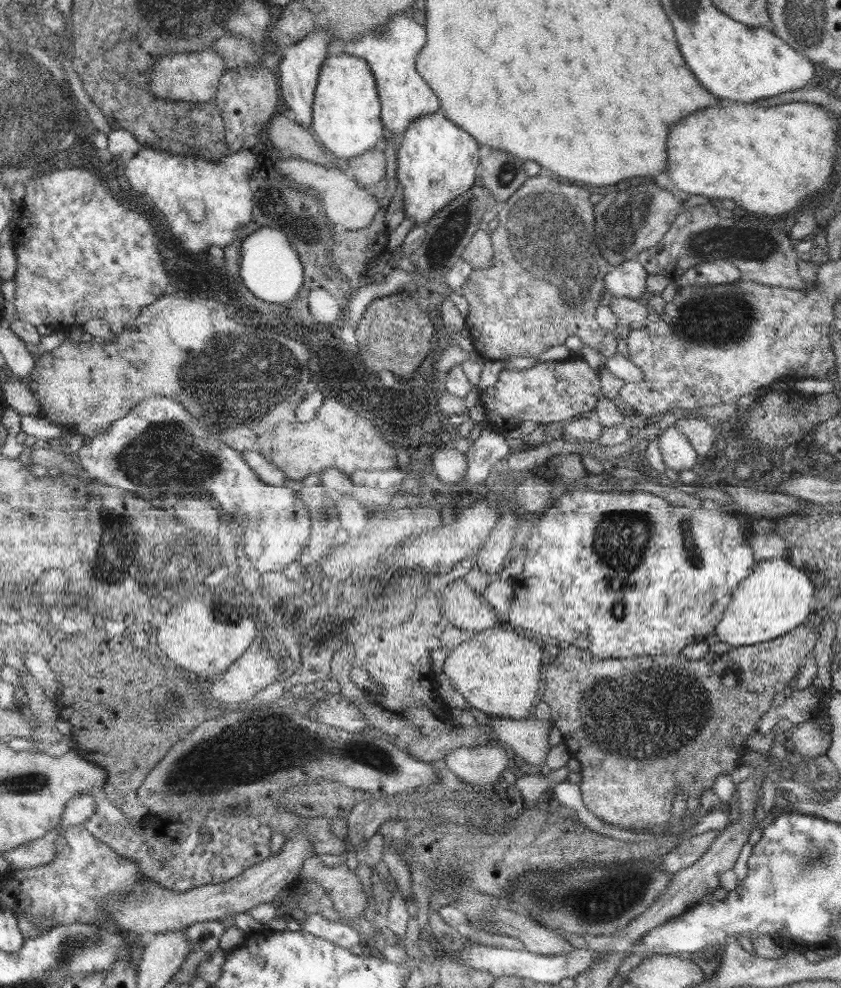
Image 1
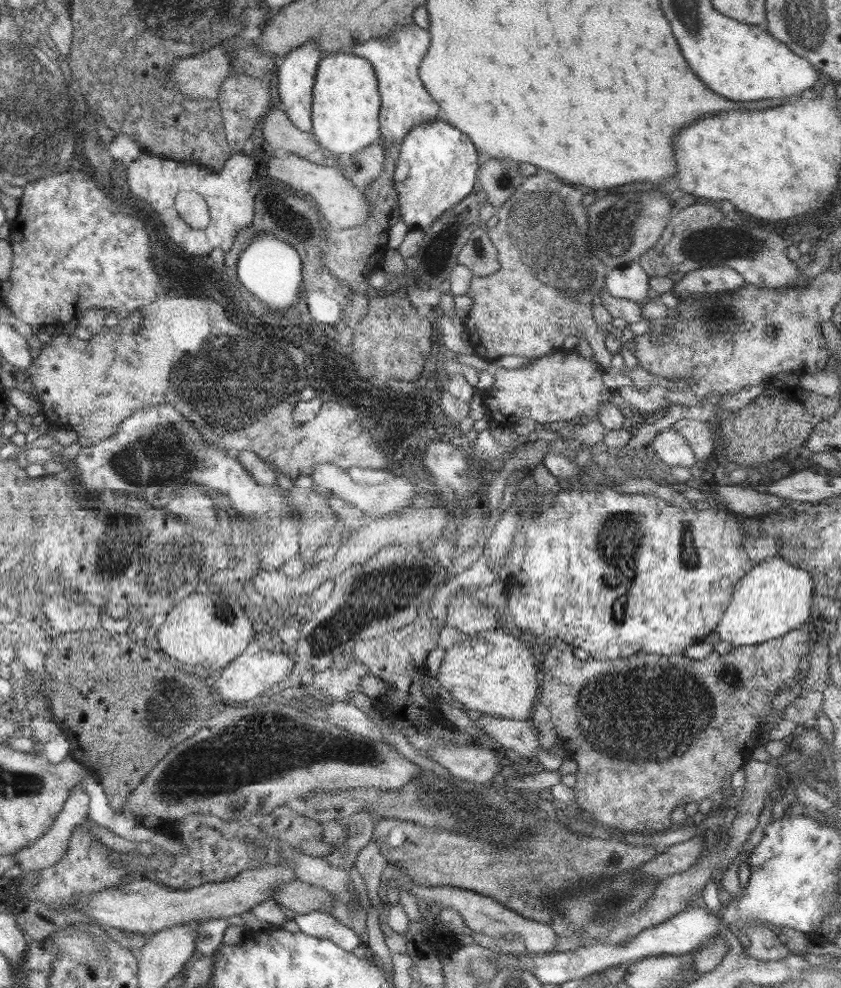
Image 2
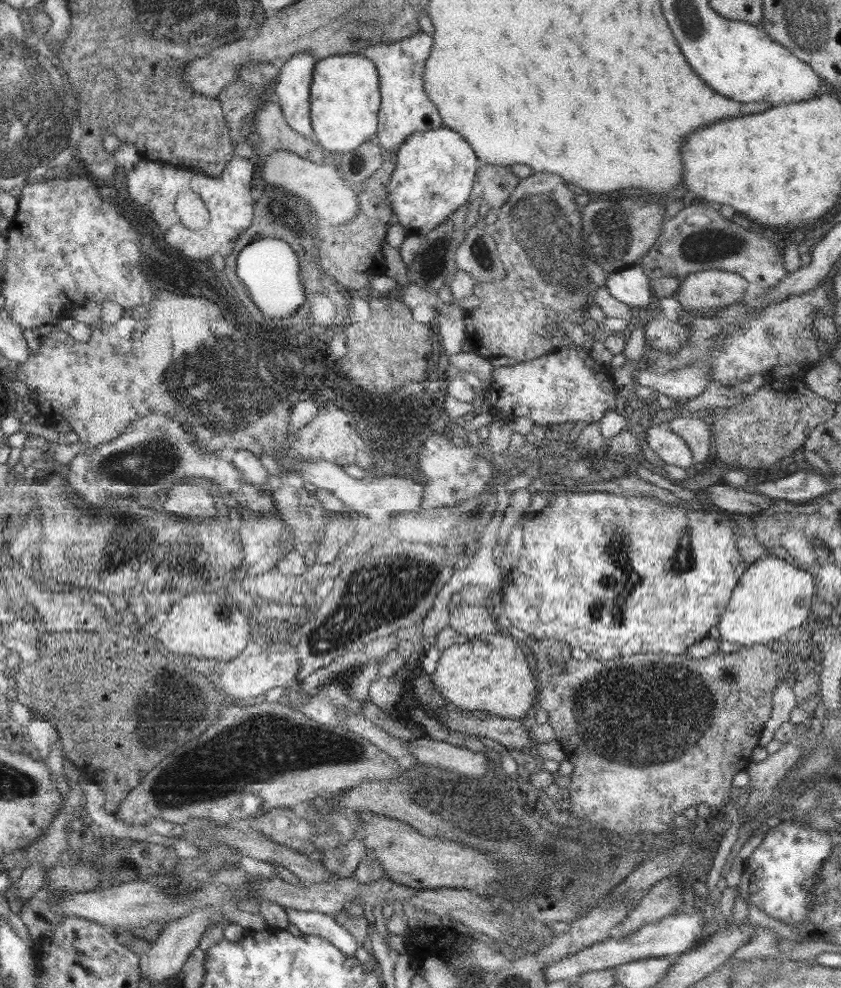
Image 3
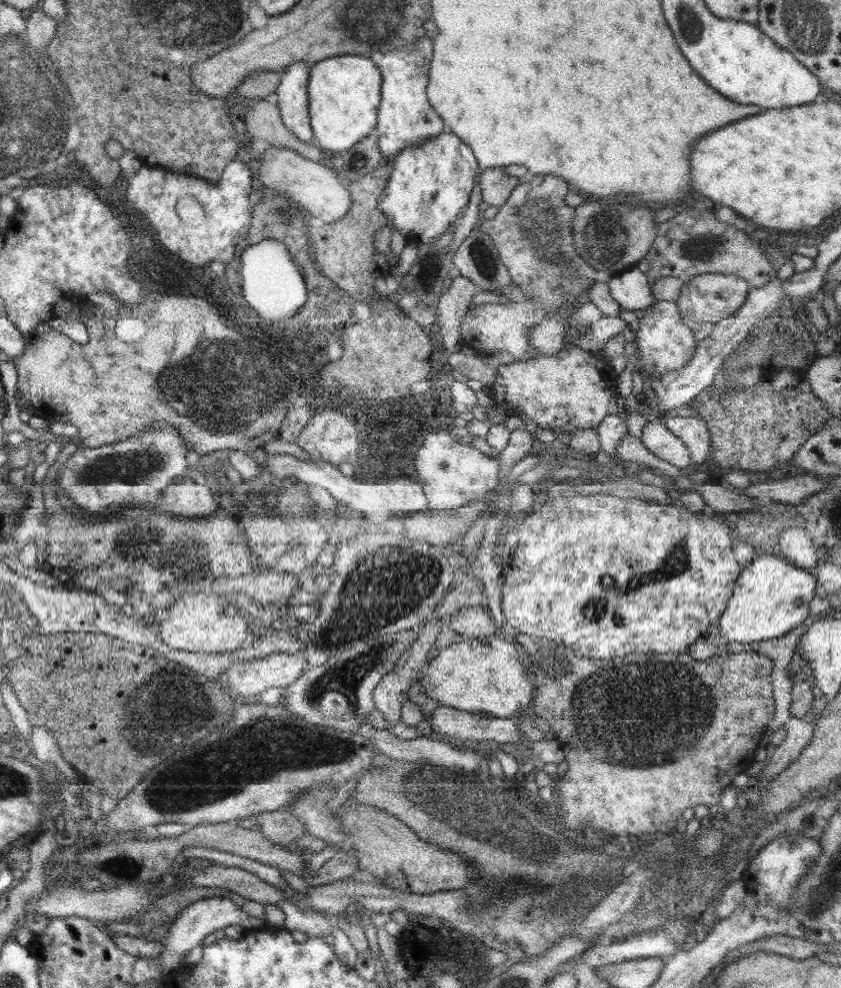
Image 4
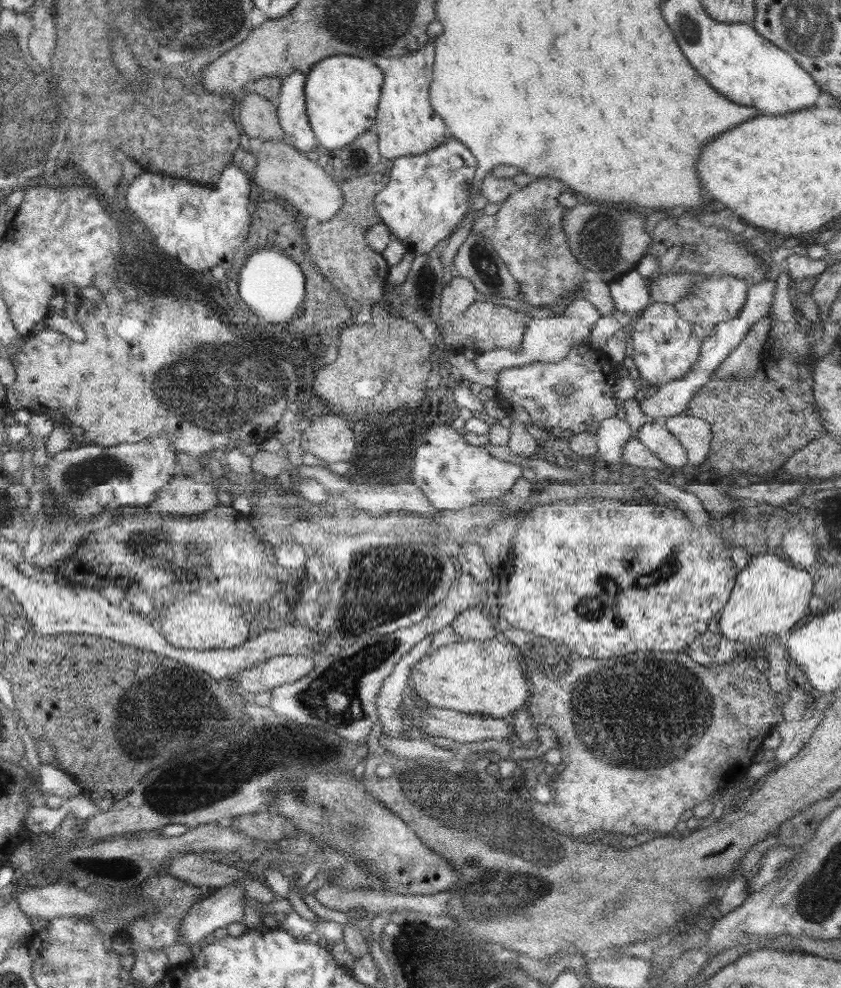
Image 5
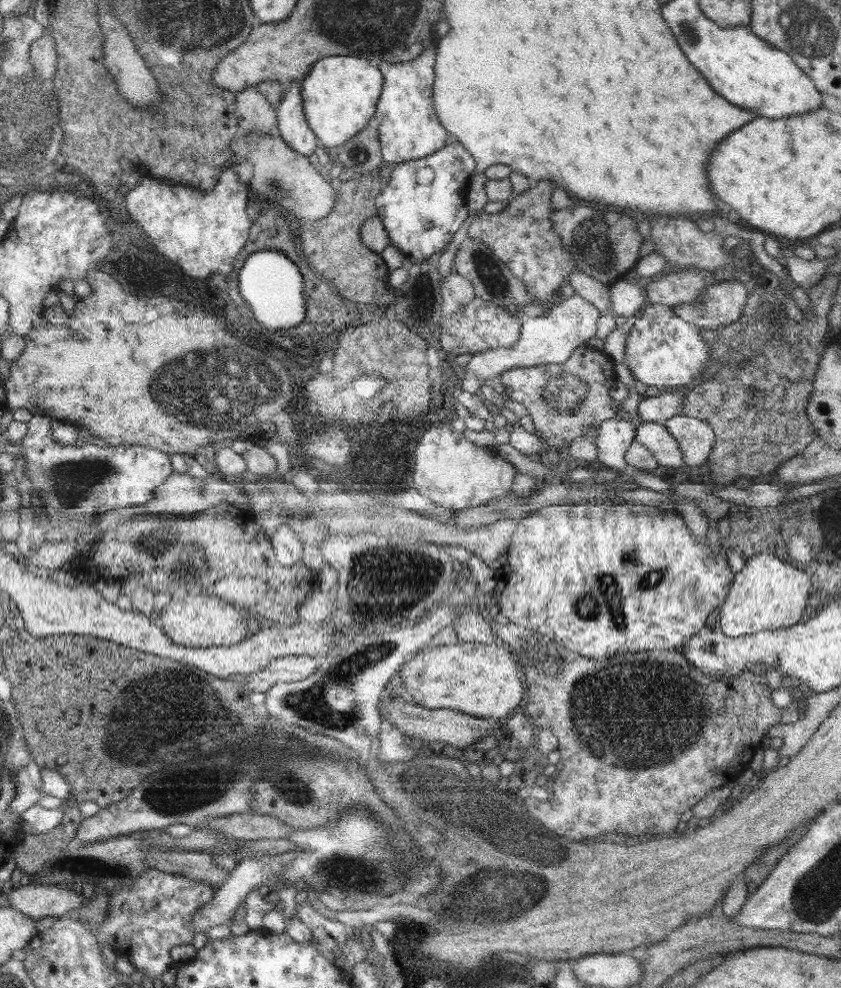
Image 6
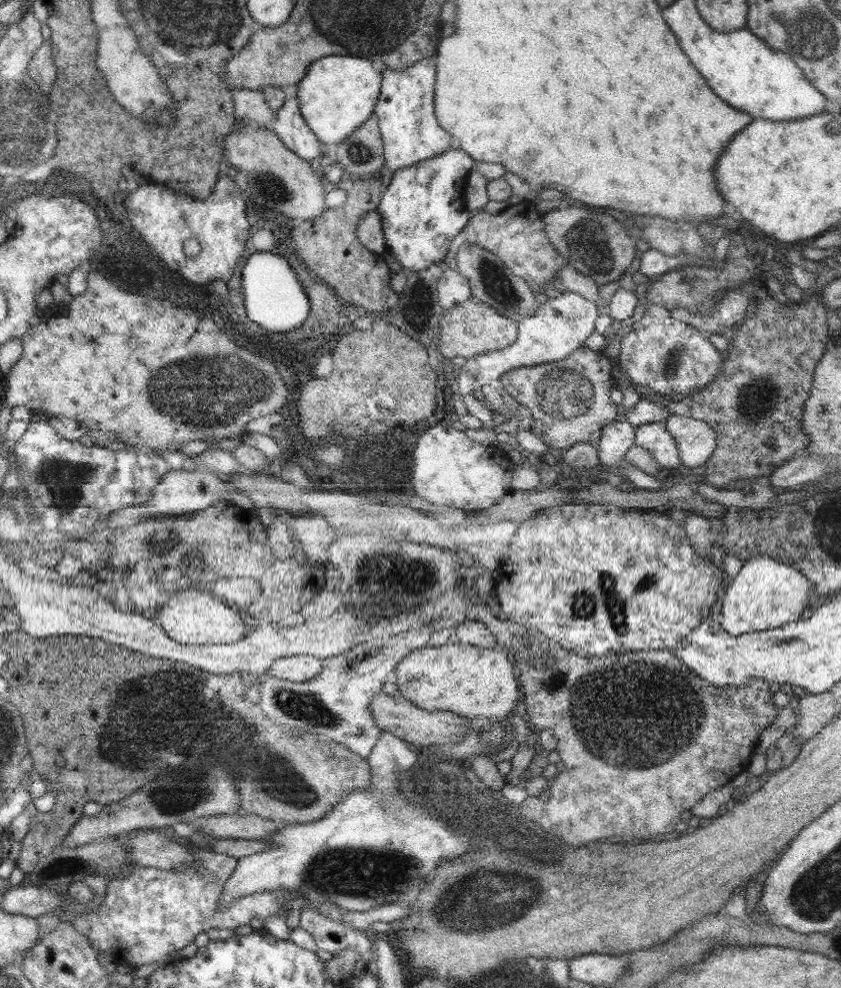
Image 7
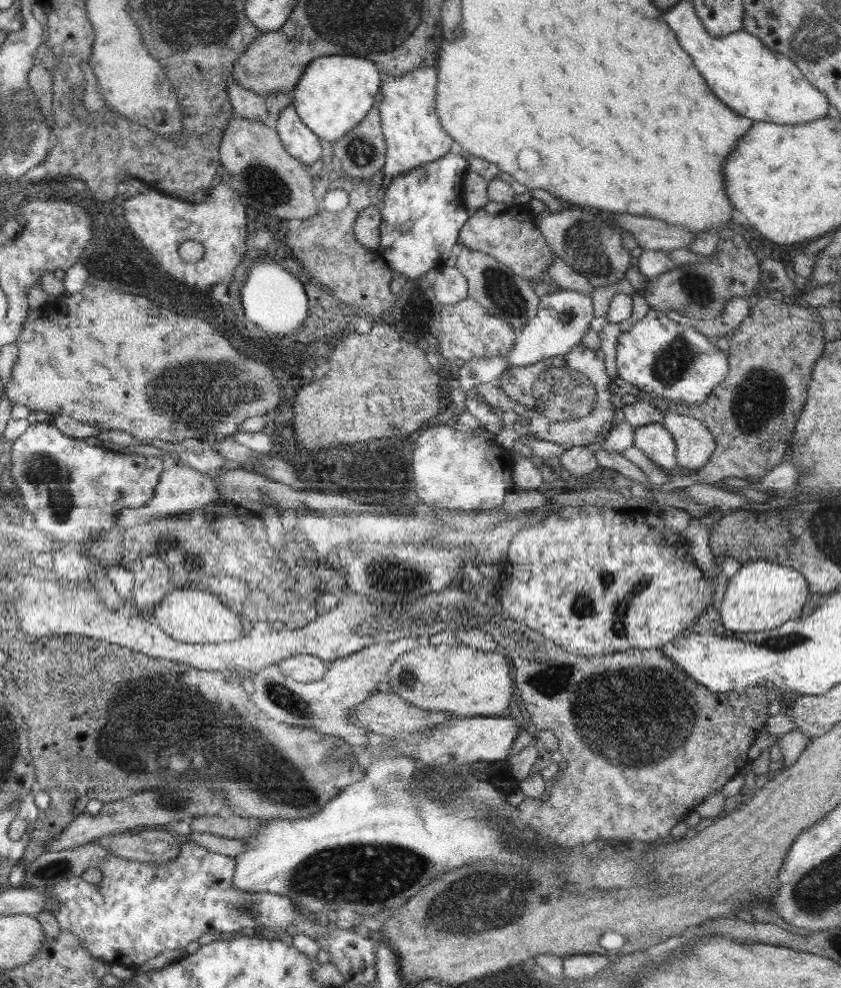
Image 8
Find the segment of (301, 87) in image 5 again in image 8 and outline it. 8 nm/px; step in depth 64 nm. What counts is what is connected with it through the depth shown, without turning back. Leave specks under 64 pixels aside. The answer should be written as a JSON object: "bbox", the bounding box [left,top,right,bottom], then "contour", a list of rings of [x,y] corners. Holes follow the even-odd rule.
{"bbox":[272,102,324,166],"contour":[[[293,102],[286,105],[286,107],[280,111],[279,118],[277,121],[272,122],[272,125],[276,133],[279,134],[280,140],[286,151],[294,158],[302,161],[304,165],[310,166],[320,158],[320,154],[322,154],[322,150],[324,150],[324,143],[314,132],[310,131],[310,128],[307,128],[300,121]]]}

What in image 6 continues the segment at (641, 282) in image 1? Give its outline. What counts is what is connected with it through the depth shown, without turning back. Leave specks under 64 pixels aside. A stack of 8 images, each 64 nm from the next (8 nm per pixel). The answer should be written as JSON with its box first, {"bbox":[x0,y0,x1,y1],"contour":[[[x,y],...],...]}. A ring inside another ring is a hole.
{"bbox":[610,278,646,318],"contour":[[[620,278],[610,287],[610,302],[613,316],[624,316],[626,318],[640,312],[640,307],[646,302],[646,294],[637,283],[628,282]]]}

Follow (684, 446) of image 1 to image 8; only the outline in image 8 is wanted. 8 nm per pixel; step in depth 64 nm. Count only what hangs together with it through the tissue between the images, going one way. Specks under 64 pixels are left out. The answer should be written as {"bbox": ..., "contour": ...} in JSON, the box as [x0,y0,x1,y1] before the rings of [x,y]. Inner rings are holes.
{"bbox":[634,420,678,473],"contour":[[[660,420],[635,427],[634,446],[664,471],[671,473],[678,467],[676,443]]]}

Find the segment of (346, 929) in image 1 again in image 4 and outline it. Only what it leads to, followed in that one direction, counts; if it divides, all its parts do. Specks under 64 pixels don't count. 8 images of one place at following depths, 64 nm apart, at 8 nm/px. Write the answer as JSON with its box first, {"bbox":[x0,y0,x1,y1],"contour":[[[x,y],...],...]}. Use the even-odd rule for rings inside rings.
{"bbox":[278,902,358,967],"contour":[[[278,902],[278,907],[284,911],[285,926],[288,931],[299,931],[308,937],[323,937],[331,941],[340,961],[351,967],[355,964],[358,952],[350,942],[348,935],[340,929],[334,919],[322,915],[318,911],[308,913],[300,911],[290,902]]]}

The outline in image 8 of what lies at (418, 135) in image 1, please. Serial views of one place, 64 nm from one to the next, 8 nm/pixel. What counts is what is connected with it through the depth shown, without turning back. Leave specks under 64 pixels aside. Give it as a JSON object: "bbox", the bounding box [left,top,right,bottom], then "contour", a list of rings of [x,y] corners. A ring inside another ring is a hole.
{"bbox":[377,152,472,280],"contour":[[[448,152],[438,160],[390,179],[381,210],[377,251],[390,270],[410,280],[423,277],[431,268],[444,266],[462,226],[472,214],[463,200],[463,176],[468,164],[466,157]]]}

